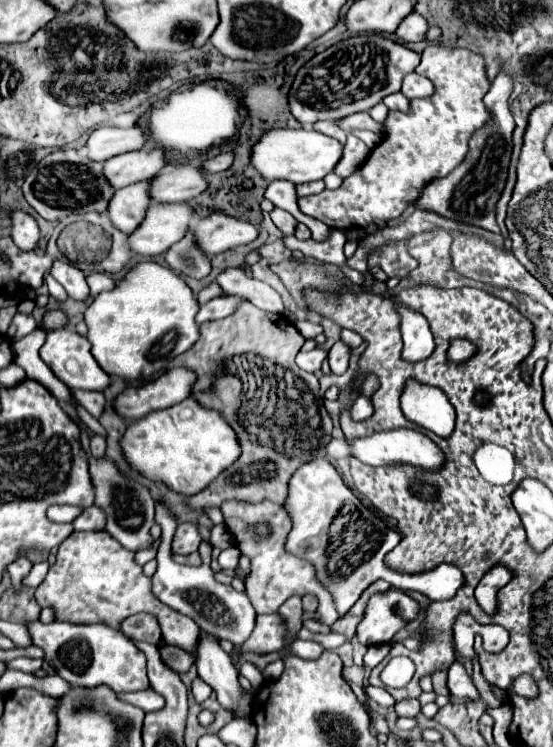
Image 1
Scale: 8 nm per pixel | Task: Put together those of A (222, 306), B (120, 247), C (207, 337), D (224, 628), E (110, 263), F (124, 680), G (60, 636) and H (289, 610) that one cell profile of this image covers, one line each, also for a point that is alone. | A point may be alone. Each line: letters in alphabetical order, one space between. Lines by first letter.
A
B E
C
D
F G
H

